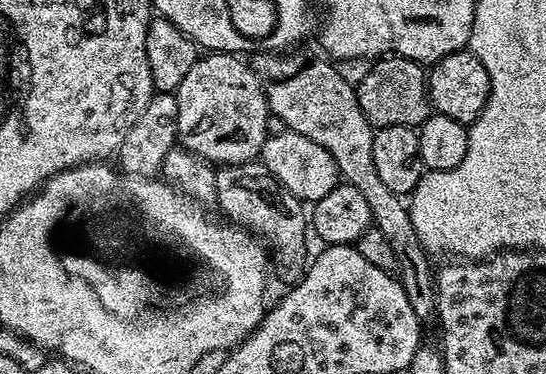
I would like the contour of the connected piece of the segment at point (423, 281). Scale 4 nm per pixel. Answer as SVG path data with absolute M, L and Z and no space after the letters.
M301 49L257 55L251 59L251 66L257 72L257 78L265 89L265 98L269 101L269 114L284 120L288 130L303 137L311 137L315 145L323 145L323 149L327 149L331 157L335 157L340 178L363 193L364 200L370 205L372 226L377 227L383 237L387 237L387 242L395 253L396 270L401 284L405 286L407 301L411 301L411 309L415 310L415 315L422 321L427 321L436 314L437 309L435 267L429 264L432 263L430 256L425 254L415 233L415 225L411 225L409 208L402 196L391 193L391 189L387 189L387 185L379 181L373 152L375 129L359 109L354 84L349 84L333 68L336 66L328 58L297 50Z

